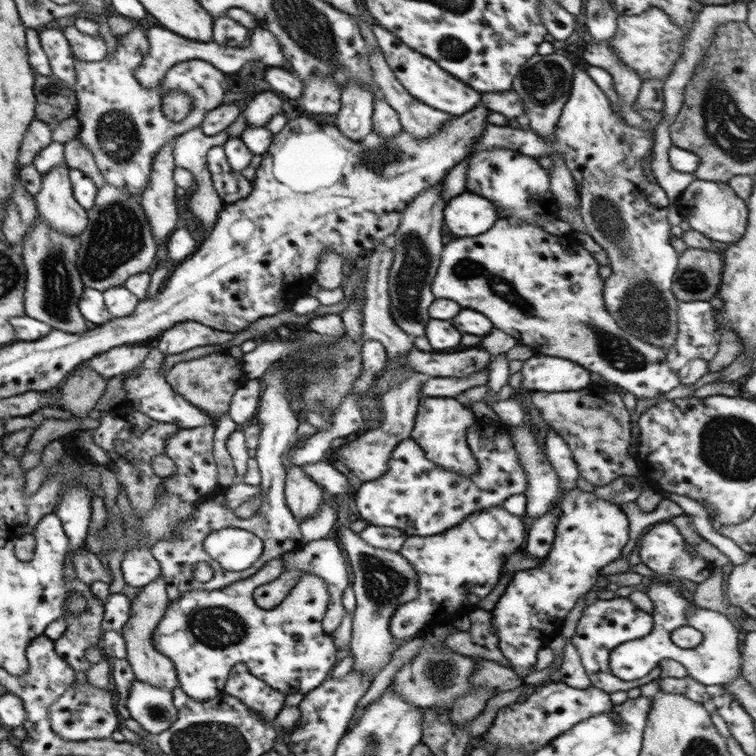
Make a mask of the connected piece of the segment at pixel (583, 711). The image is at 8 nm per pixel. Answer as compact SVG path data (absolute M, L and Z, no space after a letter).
M556 679L538 687L524 702L512 703L498 710L483 739L494 746L510 746L532 754L584 719L612 710L613 705L610 693L594 686L580 690Z

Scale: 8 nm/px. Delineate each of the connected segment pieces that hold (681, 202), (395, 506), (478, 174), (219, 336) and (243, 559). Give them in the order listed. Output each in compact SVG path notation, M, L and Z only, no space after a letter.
M695 179L681 194L676 205L688 224L711 241L730 244L744 237L749 215L747 201L740 198L728 183Z
M476 417L475 424L468 427L467 443L477 460L477 472L468 476L452 473L447 469L441 469L440 466L433 465L433 462L425 457L424 450L416 444L414 439L405 438L392 451L388 472L382 478L364 481L358 489L355 500L360 516L364 520L368 520L370 525L399 528L407 536L432 536L459 525L467 516L475 512L502 505L509 496L524 493L528 487L528 480L520 466L521 462L517 457L513 436L506 430L511 430L511 426L490 424Z
M510 149L479 150L469 156L465 190L488 199L495 207L503 208L512 217L532 223L552 222L558 218L558 204L550 190L550 175L535 157Z
M186 321L162 333L157 348L164 355L179 354L200 346L221 345L233 338L234 334L214 330L203 322Z
M236 527L211 532L203 542L204 550L227 571L250 568L263 553L263 540L249 530Z

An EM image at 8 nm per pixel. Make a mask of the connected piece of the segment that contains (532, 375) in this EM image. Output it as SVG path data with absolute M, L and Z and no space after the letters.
M535 352L524 362L522 387L538 392L570 392L592 385L591 373L568 360Z

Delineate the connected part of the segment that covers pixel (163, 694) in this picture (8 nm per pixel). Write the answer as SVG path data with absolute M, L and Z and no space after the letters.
M138 680L131 686L127 707L143 730L155 735L166 730L179 716L171 690Z

